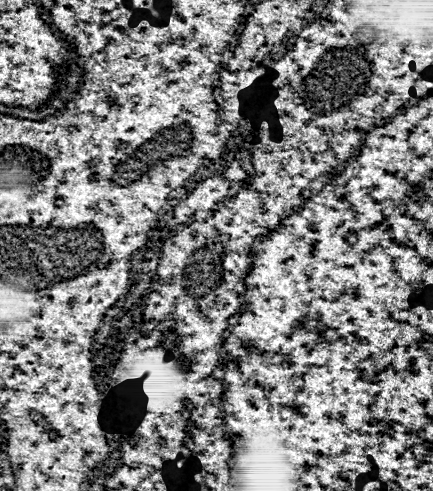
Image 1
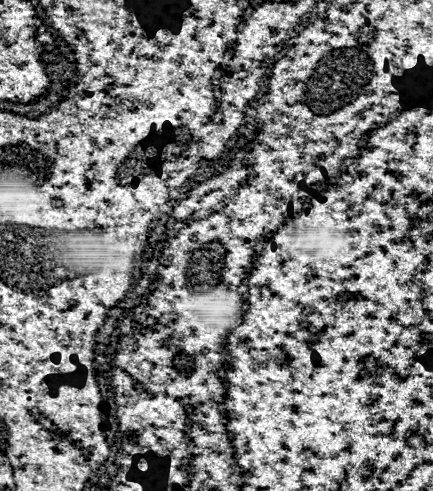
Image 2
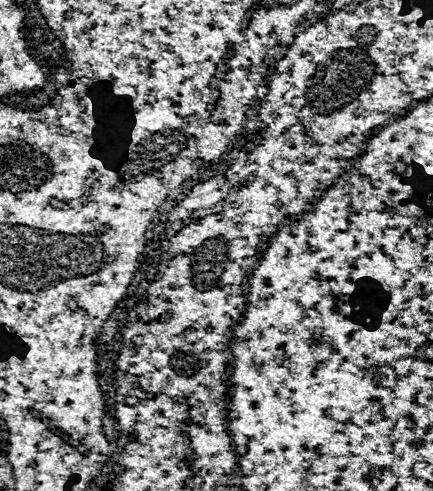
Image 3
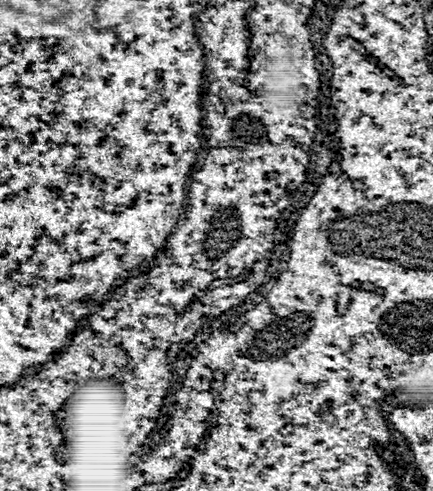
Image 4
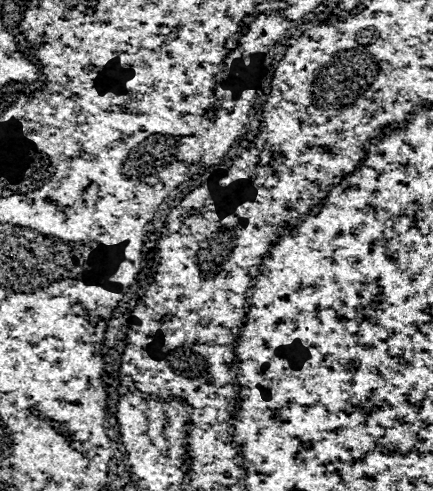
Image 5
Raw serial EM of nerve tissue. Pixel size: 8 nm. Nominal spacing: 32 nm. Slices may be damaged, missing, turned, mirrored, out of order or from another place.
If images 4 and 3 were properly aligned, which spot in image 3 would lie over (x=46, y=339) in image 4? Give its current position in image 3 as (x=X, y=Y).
(x=386, y=150)

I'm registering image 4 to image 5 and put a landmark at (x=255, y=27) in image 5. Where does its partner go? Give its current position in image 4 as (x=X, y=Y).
(x=176, y=464)

